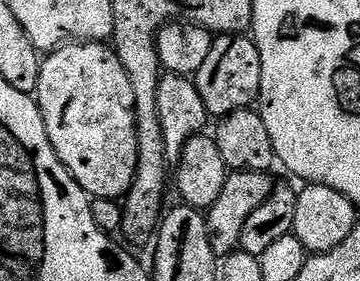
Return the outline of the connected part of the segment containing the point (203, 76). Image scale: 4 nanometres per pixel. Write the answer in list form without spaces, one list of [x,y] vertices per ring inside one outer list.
[[[245,33],[218,34],[211,45],[211,53],[207,53],[195,76],[199,97],[203,97],[203,105],[213,117],[252,108],[261,98],[262,81],[263,61],[259,49]]]

